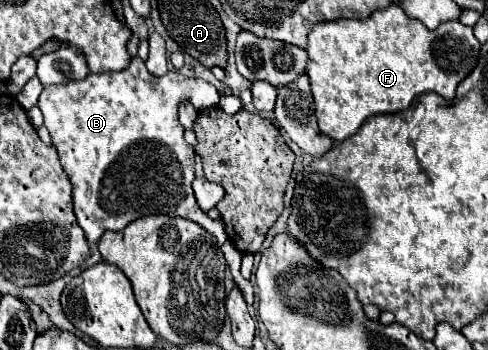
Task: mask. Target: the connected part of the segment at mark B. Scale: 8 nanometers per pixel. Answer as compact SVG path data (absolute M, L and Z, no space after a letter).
M133 56L129 68L119 72L89 74L81 82L69 82L61 86L47 86L39 96L39 108L45 116L45 126L51 132L53 146L59 152L65 174L73 186L73 208L79 226L83 228L87 242L93 244L105 230L123 230L129 222L149 214L181 216L197 222L211 232L219 244L227 240L221 220L211 220L195 202L191 182L195 178L195 150L183 138L183 126L179 124L179 106L189 102L197 112L215 108L219 104L219 92L213 84L197 78L183 76L177 70L169 70L165 76L153 76L147 72L143 60Z

